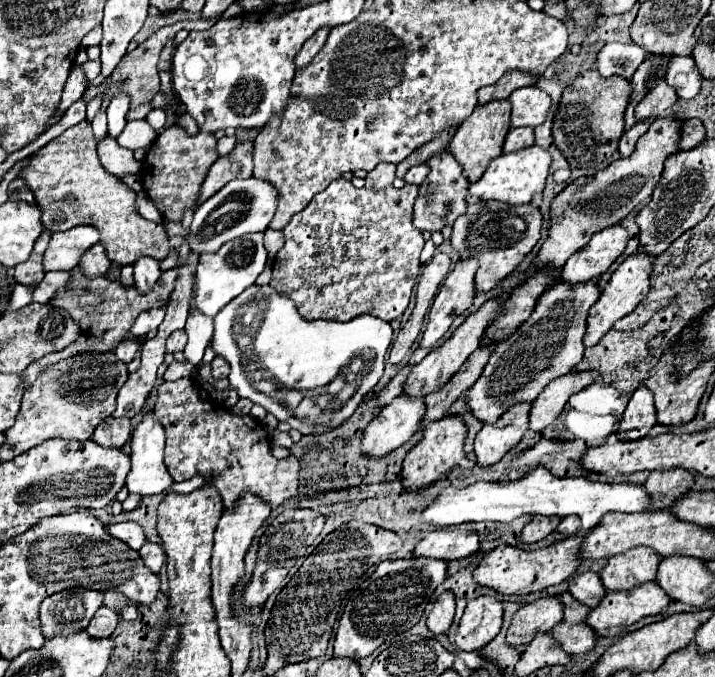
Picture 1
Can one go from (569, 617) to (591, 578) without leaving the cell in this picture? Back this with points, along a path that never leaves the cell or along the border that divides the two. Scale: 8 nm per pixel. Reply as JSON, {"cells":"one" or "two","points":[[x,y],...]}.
{"cells":"two","points":[[568,591],[580,603],[585,603],[585,606],[590,607],[591,610]]}

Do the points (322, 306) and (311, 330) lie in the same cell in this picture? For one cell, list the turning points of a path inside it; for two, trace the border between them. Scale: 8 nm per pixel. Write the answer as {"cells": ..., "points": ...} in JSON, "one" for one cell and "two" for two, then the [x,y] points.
{"cells":"two","points":[[272,287],[280,295],[289,297],[295,303],[298,313],[306,321],[332,320],[344,322],[358,317],[358,315],[370,314],[389,322]]}

